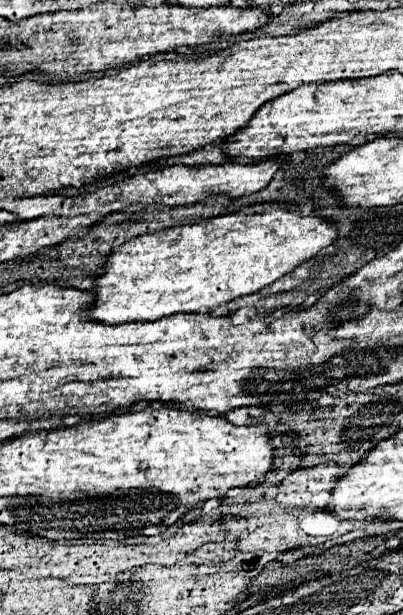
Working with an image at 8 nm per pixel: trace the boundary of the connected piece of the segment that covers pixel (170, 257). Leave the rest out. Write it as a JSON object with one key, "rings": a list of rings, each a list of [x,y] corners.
{"rings":[[[279,201],[257,203],[253,205],[253,211],[243,209],[197,225],[181,225],[145,233],[123,243],[109,255],[103,275],[97,277],[97,301],[91,307],[91,319],[107,325],[119,325],[127,321],[157,321],[175,313],[207,313],[217,305],[267,287],[275,279],[291,273],[297,265],[319,255],[335,239],[335,223],[317,215],[299,215],[299,211],[291,211]]]}

